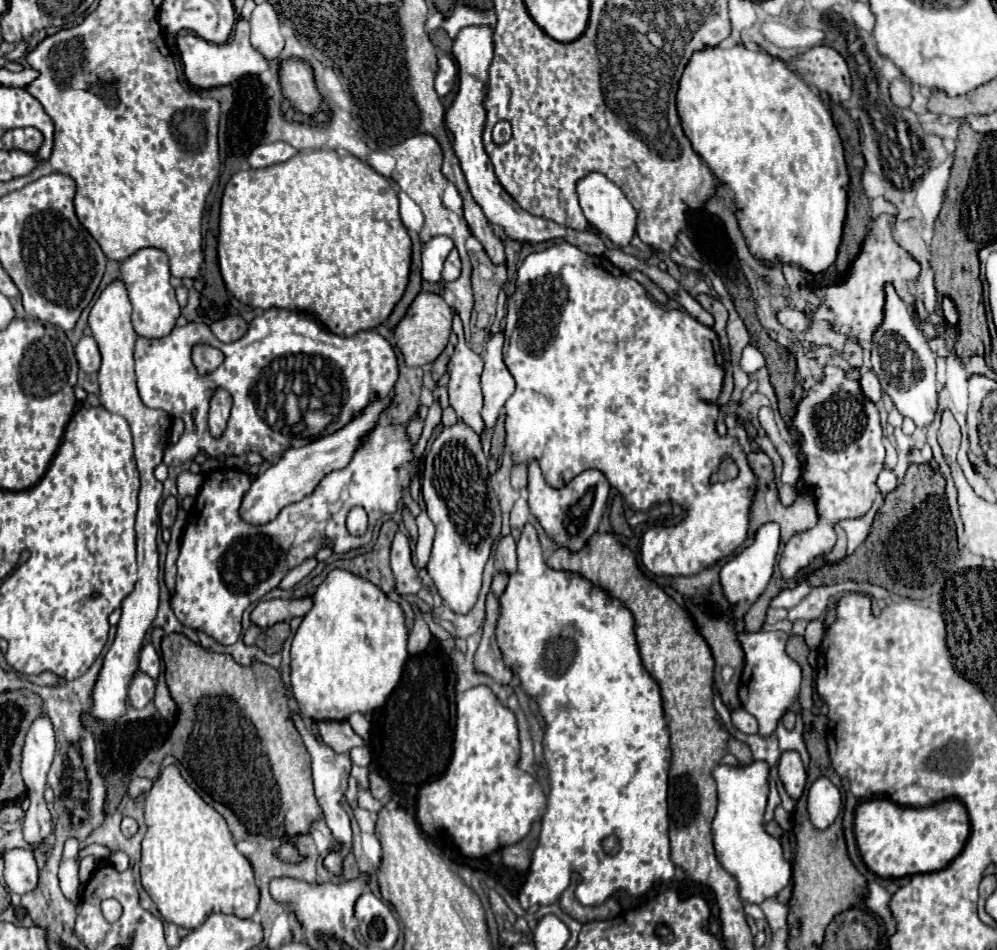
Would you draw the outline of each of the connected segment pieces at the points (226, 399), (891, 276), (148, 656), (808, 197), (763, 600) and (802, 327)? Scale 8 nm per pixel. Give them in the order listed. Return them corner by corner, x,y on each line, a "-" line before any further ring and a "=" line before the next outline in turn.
218,391
210,403
210,435
220,437
226,429
232,409
232,395
228,391
=
880,215
876,221
870,223
870,231
862,243
862,251
852,263
846,275
846,281
828,285
828,287
818,287
818,285
810,285
810,287
814,289
816,297
824,305
828,305
836,315
834,329
840,333
852,335
860,343
864,343
872,339
872,331
876,331
876,323
880,323
880,315
884,315
884,283
892,283
900,299
904,299
908,307
914,307
916,297
910,293
908,283
914,281
918,273
920,273
920,265
892,239
890,217
=
152,643
144,645
144,651
140,655
140,671
152,679
158,679
158,675
160,675
160,657
158,657
156,649
152,647
=
734,45
730,49
720,47
708,47
696,55
692,55
676,93
678,101
678,113
682,119
682,127
686,137
692,141
694,151
702,157
702,161
710,167
714,177
724,183
728,189
734,191
734,203
736,203
736,219
742,231
742,237
750,249
750,253
762,261
766,267
782,267
782,265
796,265
798,269
818,275
824,273
838,255
838,245
842,241
842,225
846,217
846,189
848,189
848,171
844,163
844,149
842,141
838,137
838,131
832,123
832,115
826,109
826,105
820,101
820,97
802,81
796,73
788,71
782,61
776,61
768,53
754,53
746,49
744,45
=
762,595
754,605
752,609
748,609
748,613
744,615
744,625
746,625
746,631
748,633
754,633
754,631
760,631
762,625
764,625
764,619
766,619
766,609
770,605
770,601
774,599
776,595
=
782,309
778,313
778,321
790,329
790,331
796,331
796,333
804,333
808,329
808,323
810,323
810,315
808,313
800,313
800,311
794,311
794,309

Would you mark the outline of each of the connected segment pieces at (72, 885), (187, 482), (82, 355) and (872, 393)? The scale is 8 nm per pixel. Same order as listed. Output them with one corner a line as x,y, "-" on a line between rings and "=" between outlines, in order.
68,839
68,843
64,845
62,861
60,861
60,889
64,897
72,903
78,899
78,887
80,887
78,853
80,853
80,847
76,839
=
188,471
180,473
180,477
178,477
178,501
182,501
188,495
196,495
200,485
202,485
202,481
198,475
188,473
=
82,337
76,345
76,359
80,369
86,373
96,373
100,369
100,351
94,337
=
866,371
862,377
860,377
860,387
862,387
862,393
872,401
872,403
878,403
880,397
882,397
882,391
880,391
880,383
876,379
876,375
872,371

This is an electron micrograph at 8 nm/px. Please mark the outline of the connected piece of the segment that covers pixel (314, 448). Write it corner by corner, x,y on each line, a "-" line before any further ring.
374,399
360,417
352,419
344,429
336,431
334,435
328,435
328,437
322,437
314,443
308,443
300,449
288,449
284,453
284,457
280,459
280,463
272,465
266,473
258,475
250,489
246,491
244,499
242,499
242,505
240,505
240,517
246,521
246,523
252,523
252,525
264,525
268,521
272,521
282,507
290,505
290,503
296,503
300,499
304,499
306,495
310,495
316,485
320,483
320,479
324,475
328,475
328,471
334,471
334,469
344,469
348,465
348,459
352,459
352,453
356,451
356,447
360,445
360,439
372,431
372,427
376,425
376,421
380,419
380,413
386,409
386,403
382,403
382,399

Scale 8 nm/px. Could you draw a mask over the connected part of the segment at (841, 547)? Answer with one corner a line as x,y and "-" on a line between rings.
836,525
834,531
836,531
836,535
838,535
838,543
836,543
836,547
826,555
826,563
830,563
830,565
834,565
834,563
838,563
838,561
842,561
842,559
846,557
846,535
844,535
844,531
842,531
840,525

